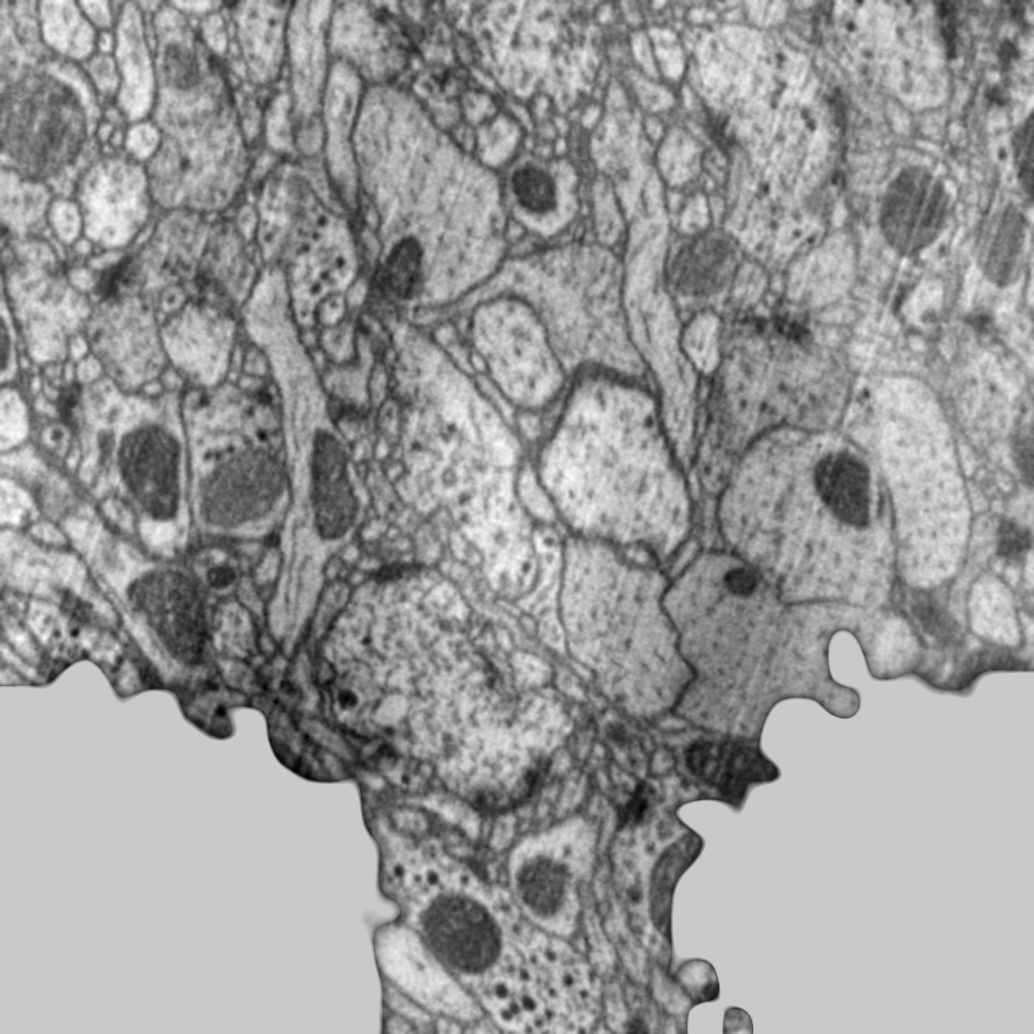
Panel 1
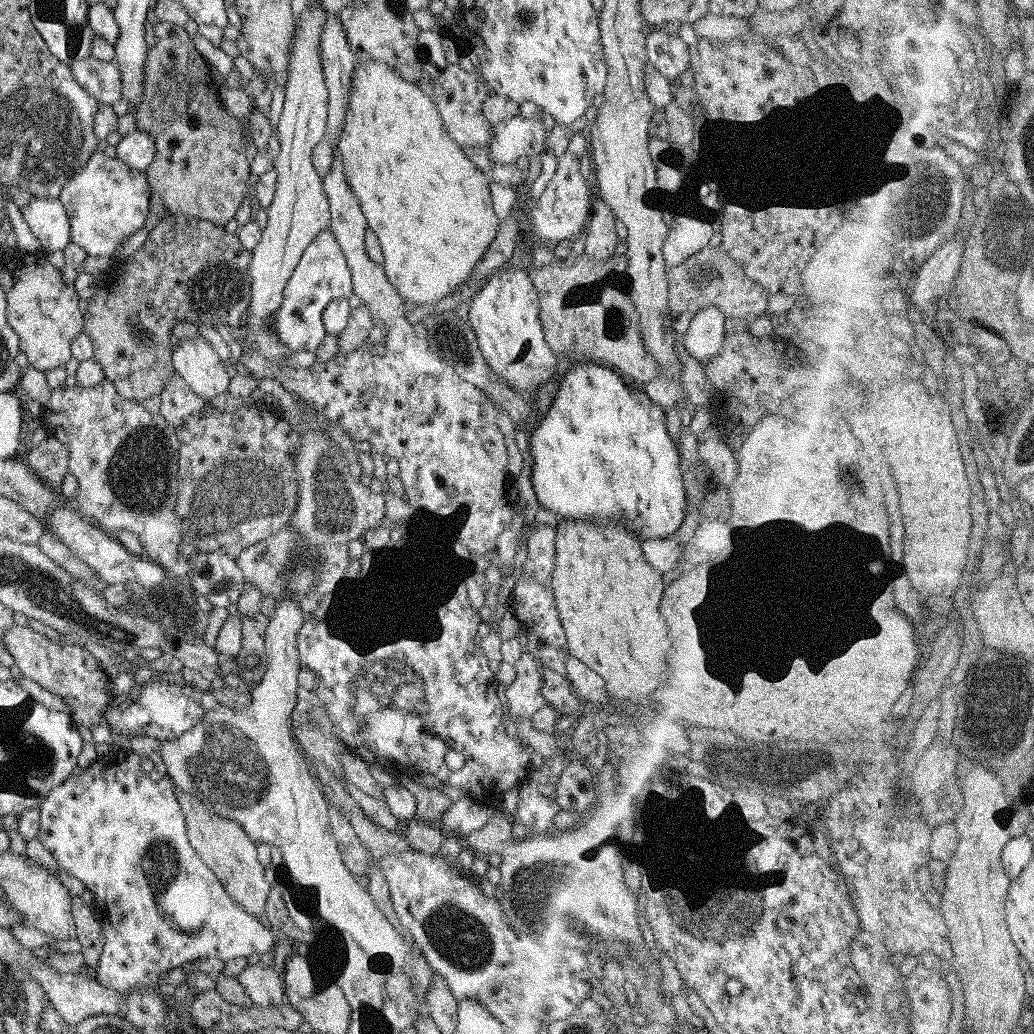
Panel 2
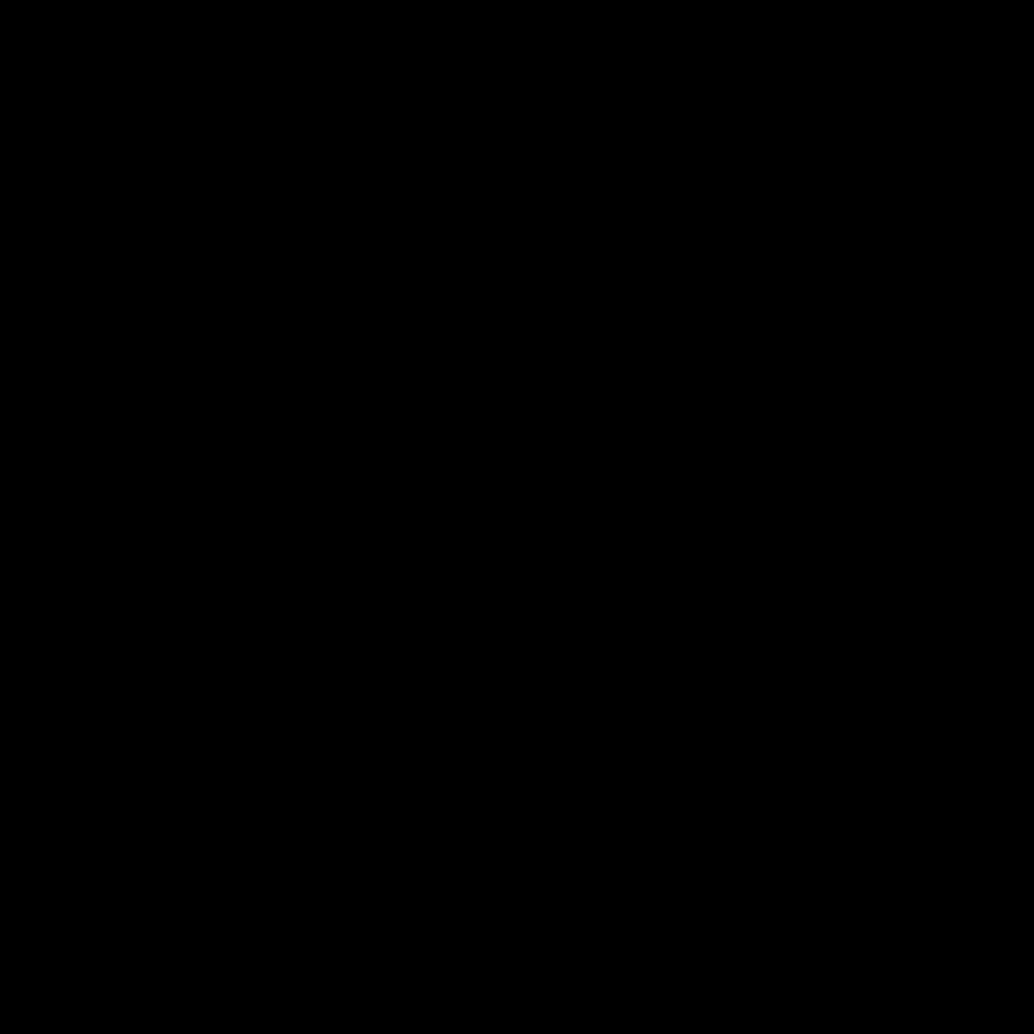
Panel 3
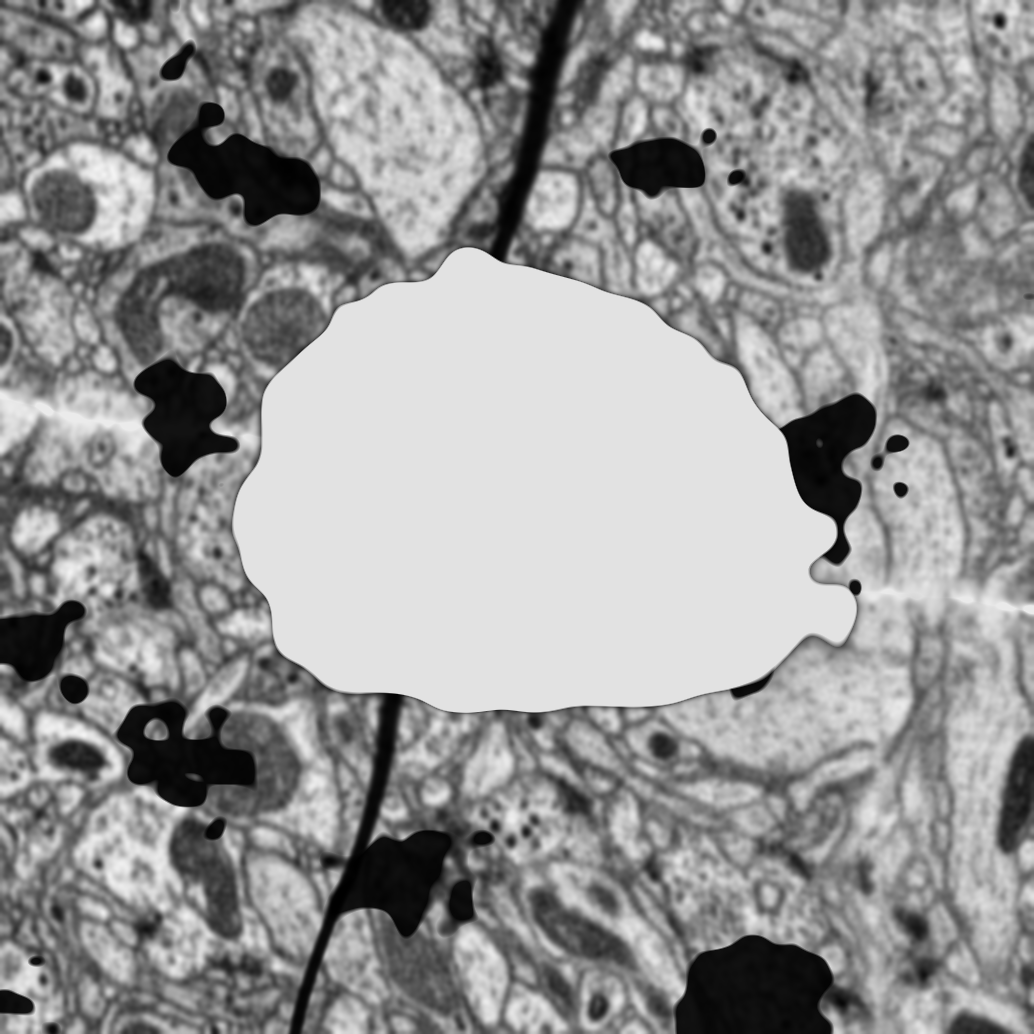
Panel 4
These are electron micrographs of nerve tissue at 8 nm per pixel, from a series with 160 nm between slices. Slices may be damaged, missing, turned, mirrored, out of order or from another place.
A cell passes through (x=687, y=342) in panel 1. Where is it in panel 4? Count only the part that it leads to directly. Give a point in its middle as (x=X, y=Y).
(x=710, y=283)

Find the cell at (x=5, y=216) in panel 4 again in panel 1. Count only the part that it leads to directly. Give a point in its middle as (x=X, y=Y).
(x=64, y=216)

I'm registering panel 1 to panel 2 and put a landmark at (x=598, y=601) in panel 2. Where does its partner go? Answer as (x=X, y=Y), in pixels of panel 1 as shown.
(x=601, y=594)

